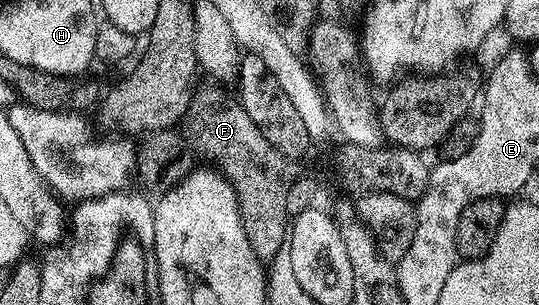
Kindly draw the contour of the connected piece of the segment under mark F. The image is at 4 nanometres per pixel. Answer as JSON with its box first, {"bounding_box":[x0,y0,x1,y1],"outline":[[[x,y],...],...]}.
{"bounding_box":[190,88,293,262],"outline":[[[200,88],[191,103],[190,121],[195,141],[203,148],[204,155],[216,161],[212,162],[235,188],[243,226],[249,243],[253,243],[253,251],[257,251],[260,261],[270,262],[289,235],[285,195],[289,195],[293,172],[287,166],[290,165],[288,158],[261,135],[257,123],[249,119],[239,100],[223,89]]]}

